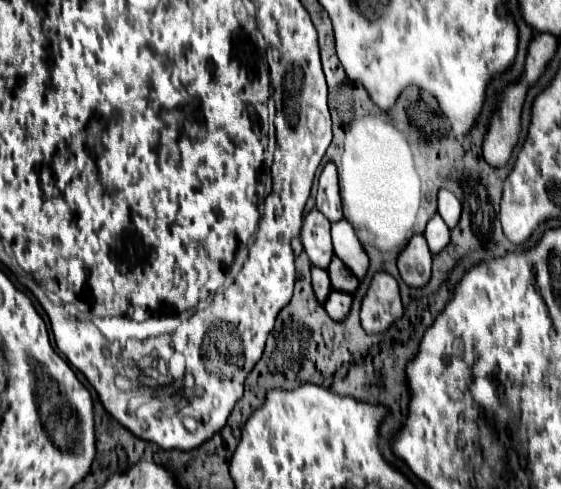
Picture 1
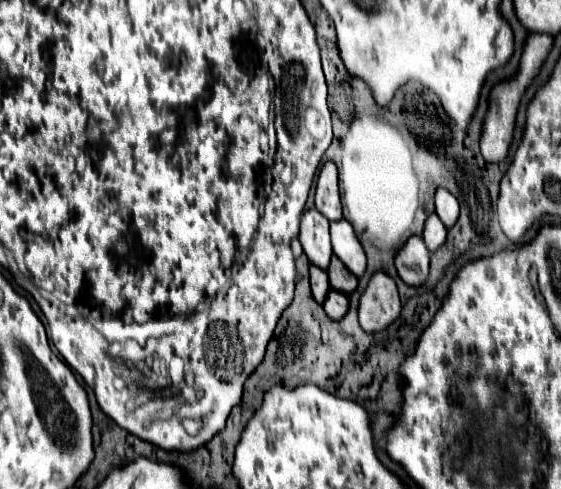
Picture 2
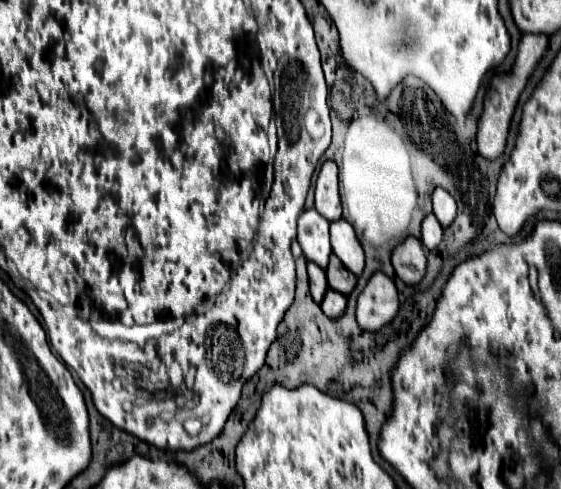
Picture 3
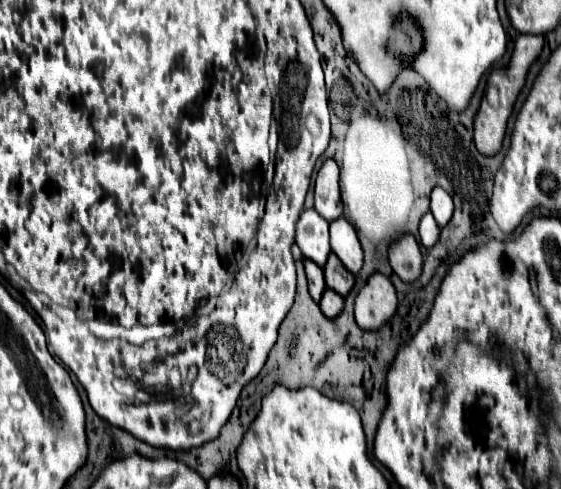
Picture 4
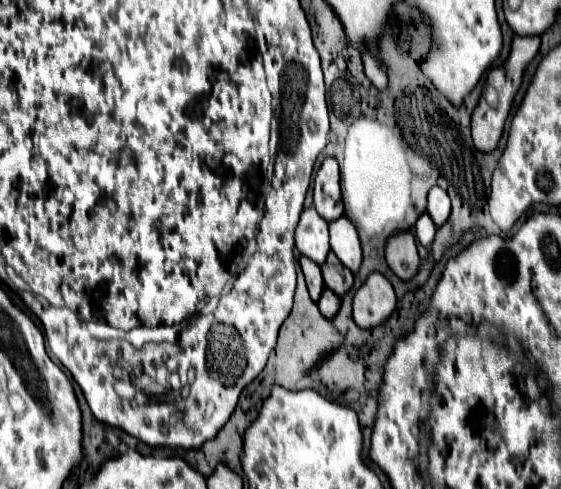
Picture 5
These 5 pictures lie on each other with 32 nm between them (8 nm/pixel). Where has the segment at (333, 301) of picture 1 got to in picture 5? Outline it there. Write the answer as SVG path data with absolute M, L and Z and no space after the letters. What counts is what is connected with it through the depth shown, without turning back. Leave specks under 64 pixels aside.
M326 288L326 290L322 292L320 300L318 300L318 308L320 308L320 312L322 312L326 318L334 318L334 316L338 314L340 306L342 306L342 300L340 300L332 290Z

